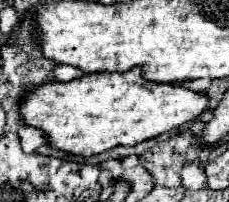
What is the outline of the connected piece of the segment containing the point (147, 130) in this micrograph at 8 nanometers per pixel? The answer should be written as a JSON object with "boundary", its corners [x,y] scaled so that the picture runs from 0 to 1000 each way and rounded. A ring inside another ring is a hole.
{"boundary":[[[590,332],[555,361],[406,361],[293,411],[223,401],[179,431],[153,431],[92,510],[92,579],[118,619],[188,639],[214,678],[223,728],[293,757],[397,777],[520,718],[598,718],[616,698],[642,698],[747,639],[773,639],[808,609],[834,609],[904,540],[904,520],[913,520],[913,480],[895,460],[852,460],[782,411],[651,401],[624,381],[616,332]]]}

